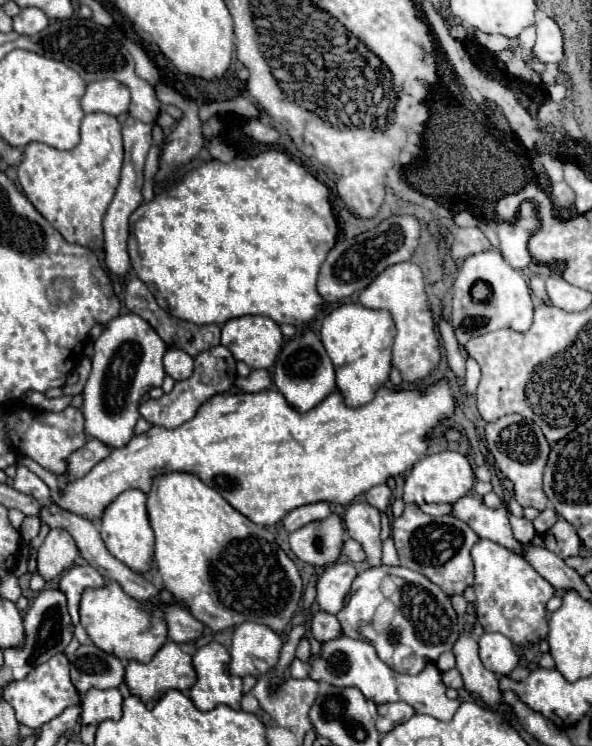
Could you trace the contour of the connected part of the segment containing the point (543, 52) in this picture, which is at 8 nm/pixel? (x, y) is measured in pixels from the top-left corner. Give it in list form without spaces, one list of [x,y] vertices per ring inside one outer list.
[[[545,17],[543,21],[537,21],[537,41],[533,51],[545,63],[559,63],[563,59],[563,39],[553,19]]]

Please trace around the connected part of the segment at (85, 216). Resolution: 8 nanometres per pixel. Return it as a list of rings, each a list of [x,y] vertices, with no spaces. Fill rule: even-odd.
[[[87,113],[81,123],[81,141],[71,151],[59,151],[43,143],[29,143],[23,149],[23,163],[17,167],[17,179],[27,195],[27,199],[33,203],[33,207],[63,235],[67,243],[79,243],[83,247],[89,247],[91,251],[103,249],[103,215],[115,195],[115,189],[119,185],[121,175],[121,163],[123,163],[123,143],[121,143],[121,125],[117,117],[107,113]]]

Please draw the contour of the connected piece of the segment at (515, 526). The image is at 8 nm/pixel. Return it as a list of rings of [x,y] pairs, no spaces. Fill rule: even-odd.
[[[509,513],[509,523],[511,523],[511,529],[513,529],[515,539],[521,541],[521,543],[529,543],[537,535],[533,523],[527,521],[527,519],[523,519],[523,517],[515,517],[513,513]]]

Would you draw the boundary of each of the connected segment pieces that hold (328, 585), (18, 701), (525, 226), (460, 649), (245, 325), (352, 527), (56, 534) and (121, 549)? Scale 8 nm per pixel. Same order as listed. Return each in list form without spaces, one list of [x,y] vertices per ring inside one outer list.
[[[331,563],[317,583],[317,605],[325,613],[339,613],[343,601],[351,589],[353,579],[357,577],[357,569],[353,563]]]
[[[63,653],[51,657],[47,663],[35,667],[25,679],[9,683],[3,689],[1,697],[15,709],[17,721],[31,727],[31,729],[45,725],[47,721],[57,717],[65,707],[79,703],[79,693],[69,679],[69,659]]]
[[[525,201],[519,209],[519,221],[517,223],[497,223],[497,235],[499,235],[499,249],[505,257],[505,261],[513,269],[527,269],[533,263],[533,257],[527,249],[527,239],[531,233],[539,227],[535,205],[531,201]]]
[[[461,635],[453,647],[453,655],[457,659],[457,669],[463,675],[465,689],[469,693],[477,693],[481,701],[487,705],[487,709],[499,711],[499,705],[503,703],[499,679],[495,673],[487,671],[481,665],[481,659],[477,653],[477,641],[469,635]]]
[[[245,315],[223,325],[221,345],[251,369],[269,369],[283,347],[283,335],[273,319]]]
[[[355,501],[349,505],[345,513],[345,523],[349,537],[361,543],[363,551],[367,553],[369,567],[381,565],[381,523],[379,523],[379,509],[371,507],[365,501]]]
[[[51,529],[37,549],[37,573],[45,581],[53,581],[73,567],[77,555],[79,551],[71,535],[67,535],[63,529]]]
[[[127,489],[123,491],[103,513],[101,517],[101,537],[105,541],[105,547],[109,553],[125,563],[131,571],[143,575],[151,569],[153,563],[153,545],[155,545],[155,535],[149,523],[147,515],[147,495],[139,489]]]

